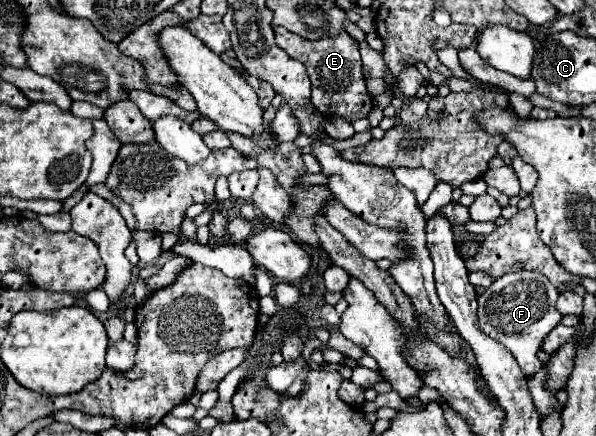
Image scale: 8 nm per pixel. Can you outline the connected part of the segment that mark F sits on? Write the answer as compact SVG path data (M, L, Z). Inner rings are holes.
M520 271L508 273L502 279L496 279L480 297L478 297L478 317L480 329L502 343L518 361L522 373L534 375L544 367L538 359L538 351L542 349L548 333L562 321L562 315L556 309L558 289L538 271Z

